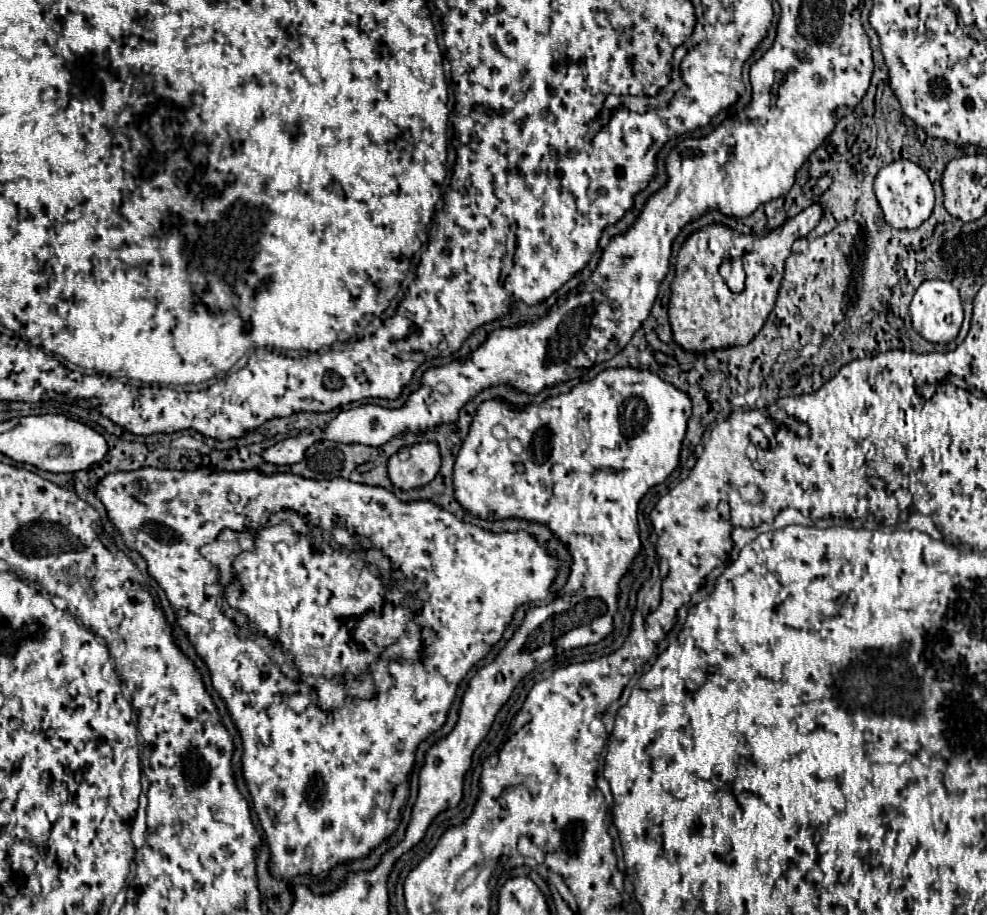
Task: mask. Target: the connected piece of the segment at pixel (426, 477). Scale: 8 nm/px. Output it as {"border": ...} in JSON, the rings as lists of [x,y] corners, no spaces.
{"border":[[[423,441],[399,449],[389,461],[389,477],[399,489],[421,487],[429,483],[441,467],[439,445]]]}

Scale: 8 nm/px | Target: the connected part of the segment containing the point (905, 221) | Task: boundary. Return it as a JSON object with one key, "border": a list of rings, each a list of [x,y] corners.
{"border":[[[881,169],[875,177],[875,195],[885,213],[885,221],[897,229],[915,229],[933,211],[933,185],[921,169]]]}

